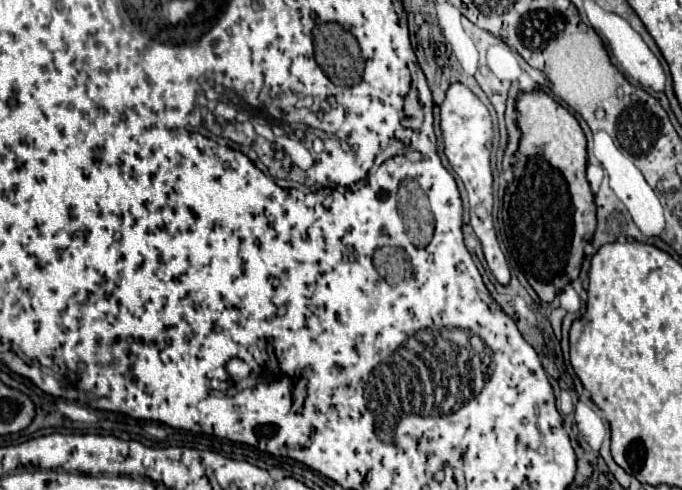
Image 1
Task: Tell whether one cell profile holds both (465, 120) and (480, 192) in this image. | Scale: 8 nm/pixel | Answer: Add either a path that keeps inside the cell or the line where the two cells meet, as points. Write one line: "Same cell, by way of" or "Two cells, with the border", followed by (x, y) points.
Same cell, by way of (480, 156)

